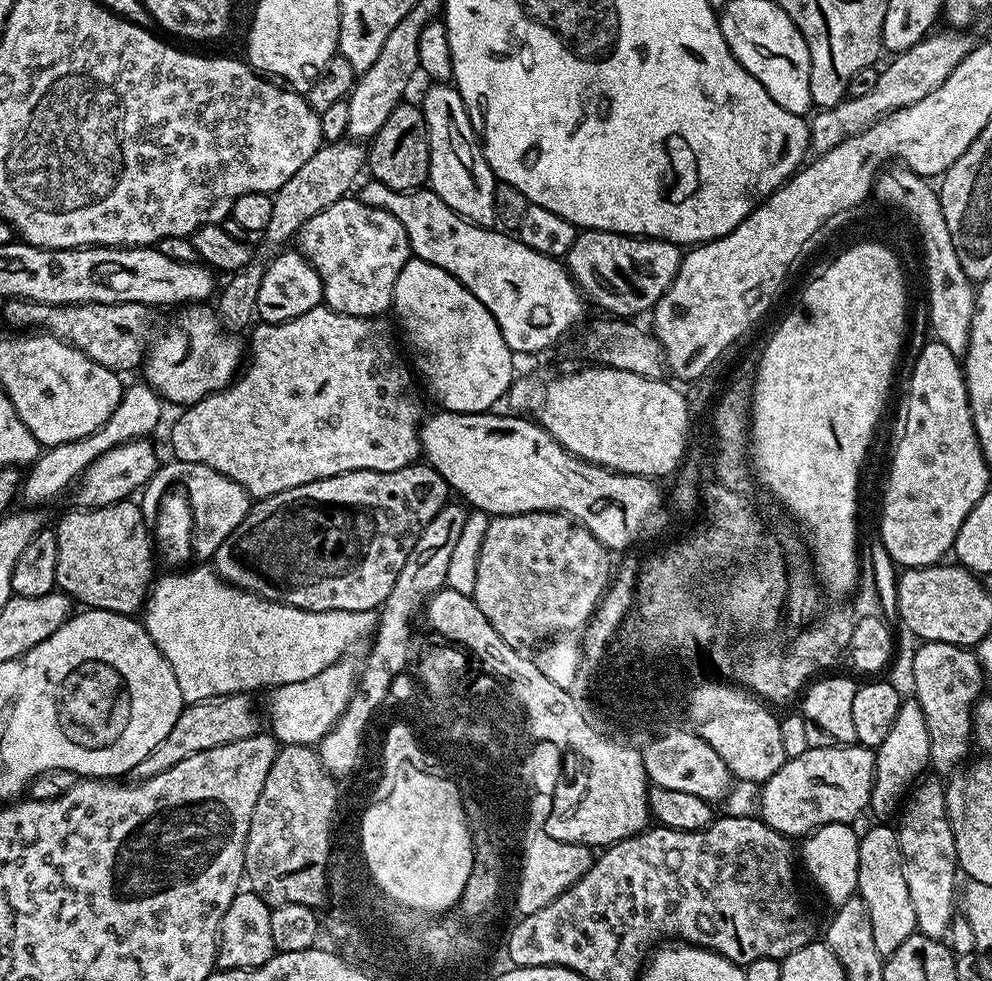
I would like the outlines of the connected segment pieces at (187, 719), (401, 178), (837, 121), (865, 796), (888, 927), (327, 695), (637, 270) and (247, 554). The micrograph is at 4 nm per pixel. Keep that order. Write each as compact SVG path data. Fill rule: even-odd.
M236 693L187 705L180 712L173 729L166 734L166 738L142 762L138 762L138 765L131 769L129 777L137 781L149 780L155 774L177 765L190 754L257 735L262 728L262 718L261 715L259 718L252 699L253 697L247 693Z
M401 102L382 122L366 148L366 168L371 179L382 182L395 192L415 192L428 184L430 142L424 109L419 103Z
M933 31L906 51L895 53L891 57L892 61L880 68L878 83L864 96L848 96L833 108L819 109L808 120L808 143L811 151L819 154L834 150L834 146L846 142L846 138L854 138L854 134L860 134L884 116L906 106L914 106L914 102L922 102L922 98L926 98L930 90L938 90L938 86L942 86L942 82L950 78L958 62L962 62L962 58L966 58L974 47L974 40L967 36L967 31L947 31Z
M857 744L840 745L838 747L809 746L809 748L803 751L802 754L785 759L783 766L781 766L778 771L776 771L770 777L770 779L761 785L758 812L761 820L764 821L764 824L767 825L768 828L774 829L781 836L790 840L795 840L794 838L798 836L800 836L799 838L804 838L811 835L815 829L822 825L847 824L856 821L855 819L861 814L862 811L866 812L869 804L871 803L874 777L876 777L876 755L875 751L871 748L862 747Z
M880 822L877 828L860 836L858 850L859 895L868 907L870 926L874 930L874 946L878 946L881 957L891 956L902 942L906 942L917 931L916 916L918 909L912 905L910 890L904 873L904 855L900 849L899 834L895 827L887 828Z
M345 658L339 660L334 666L326 666L326 670L322 670L322 674L314 674L314 678L306 678L306 682L290 682L289 684L277 684L267 693L268 696L268 718L266 714L266 724L270 727L271 735L275 736L277 741L281 745L287 746L289 744L306 744L309 746L319 745L320 740L327 732L331 732L336 727L338 721L340 721L340 715L342 715L348 708L348 703L352 700L352 695L356 692L358 687L358 668L351 664L351 659Z
M584 230L577 235L574 246L570 246L566 267L577 288L604 311L601 313L616 318L636 318L639 312L651 313L662 294L666 294L678 274L681 259L681 245L668 240Z
M427 462L407 464L402 470L350 470L346 474L338 474L330 478L322 478L318 482L306 482L302 486L294 486L290 490L282 490L278 494L268 496L264 500L256 500L249 507L246 518L238 522L238 530L218 546L214 557L214 571L217 576L227 580L236 588L245 588L247 592L254 592L257 596L264 596L268 600L276 600L279 604L298 606L302 610L362 610L376 612L385 602L394 588L394 582L418 542L419 535L426 529L427 523L444 504L449 503L450 489L447 482L440 477Z

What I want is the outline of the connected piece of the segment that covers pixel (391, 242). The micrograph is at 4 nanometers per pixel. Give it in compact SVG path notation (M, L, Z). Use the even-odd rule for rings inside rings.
M345 198L334 202L334 206L326 206L326 210L314 214L310 222L303 224L298 233L299 240L299 252L314 266L318 278L322 278L323 303L327 307L333 308L338 314L377 318L383 317L384 311L392 308L398 274L402 274L402 266L406 266L410 258L408 235L402 222L398 222L394 214L381 208L366 206L359 198Z

